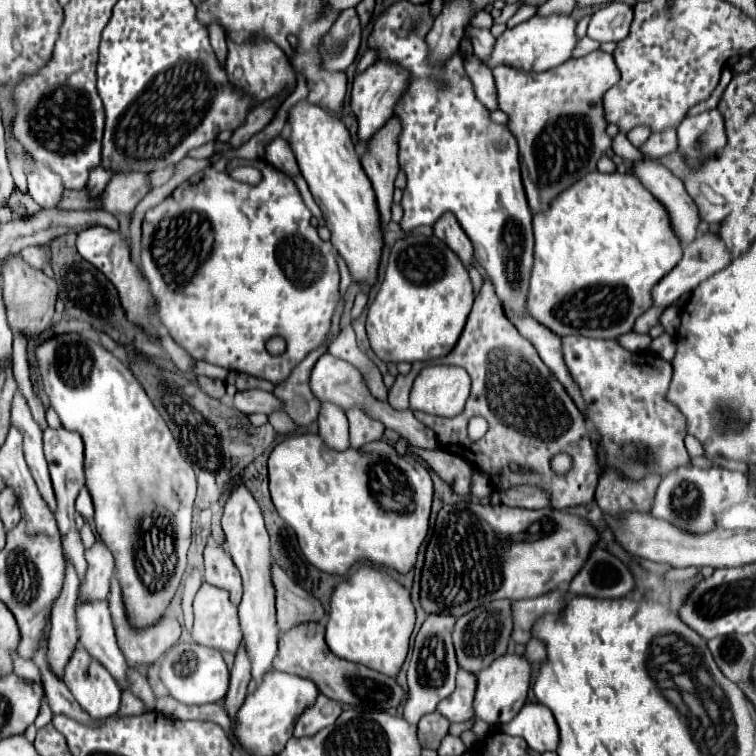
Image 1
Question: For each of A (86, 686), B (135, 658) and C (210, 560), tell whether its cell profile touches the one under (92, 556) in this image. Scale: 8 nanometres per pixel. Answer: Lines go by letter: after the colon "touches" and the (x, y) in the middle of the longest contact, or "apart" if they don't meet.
A: apart
B: touches (109, 587)
C: apart

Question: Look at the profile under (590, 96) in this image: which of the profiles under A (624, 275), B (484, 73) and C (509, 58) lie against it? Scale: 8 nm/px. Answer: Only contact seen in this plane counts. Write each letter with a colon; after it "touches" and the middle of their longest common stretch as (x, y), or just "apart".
A: touches (564, 190)
B: touches (495, 88)
C: touches (531, 70)

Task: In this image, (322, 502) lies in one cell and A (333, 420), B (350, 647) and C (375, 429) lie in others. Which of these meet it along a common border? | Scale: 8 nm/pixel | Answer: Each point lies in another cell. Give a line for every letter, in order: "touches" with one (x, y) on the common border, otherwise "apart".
A: touches (328, 446)
B: touches (373, 565)
C: touches (365, 444)

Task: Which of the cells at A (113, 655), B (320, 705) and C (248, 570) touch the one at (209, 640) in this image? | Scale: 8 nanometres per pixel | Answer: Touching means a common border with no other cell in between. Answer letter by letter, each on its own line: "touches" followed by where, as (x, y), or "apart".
A: apart
B: apart
C: touches (239, 623)

